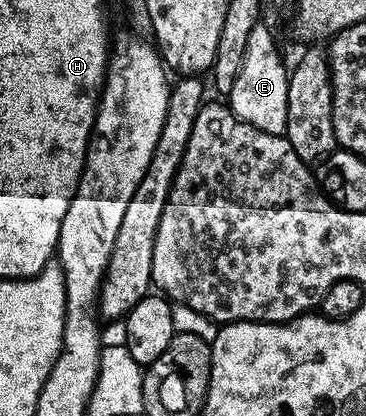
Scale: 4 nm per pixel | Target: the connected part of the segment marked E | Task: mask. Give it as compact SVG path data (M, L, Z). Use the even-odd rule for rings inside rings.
M258 24L251 28L251 36L247 40L247 52L243 52L243 64L235 76L235 84L228 92L227 105L239 120L251 124L257 130L262 130L268 134L284 135L287 128L287 88L289 87L290 71L285 70L281 63L281 54L277 51L277 42L273 39L271 31L265 24Z

